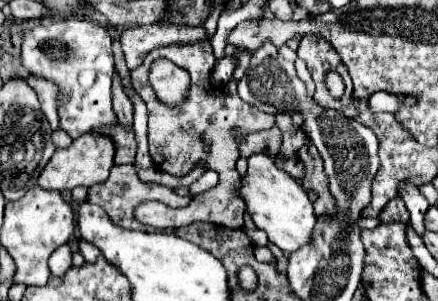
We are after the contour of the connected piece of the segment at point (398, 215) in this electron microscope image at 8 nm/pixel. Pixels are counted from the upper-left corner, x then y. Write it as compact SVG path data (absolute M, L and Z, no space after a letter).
M395 196L393 200L389 200L383 206L383 210L379 214L379 220L383 224L389 224L389 222L409 222L409 212L407 212L403 200L399 196Z

